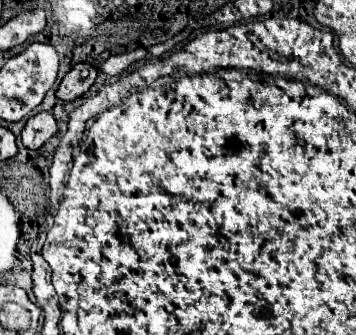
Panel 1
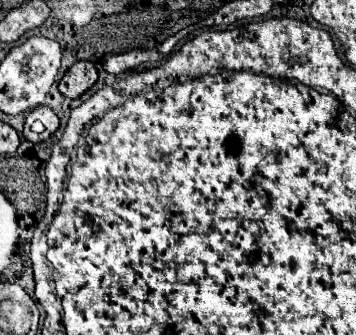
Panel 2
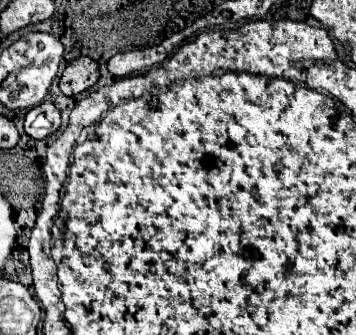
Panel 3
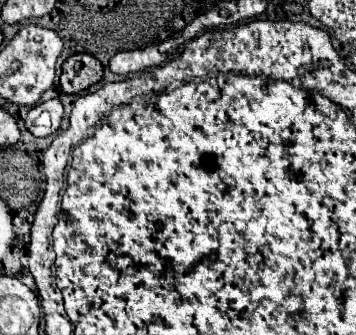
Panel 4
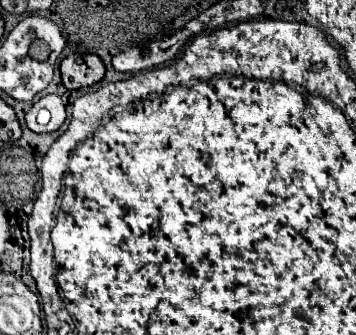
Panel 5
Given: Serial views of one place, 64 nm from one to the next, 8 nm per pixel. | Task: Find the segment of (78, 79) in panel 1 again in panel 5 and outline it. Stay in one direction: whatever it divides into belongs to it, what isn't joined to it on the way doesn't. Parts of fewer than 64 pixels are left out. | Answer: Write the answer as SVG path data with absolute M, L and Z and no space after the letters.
M86 54L82 62L76 56L66 56L60 64L62 82L68 90L92 86L104 78L104 72L106 72L106 66L96 54Z

